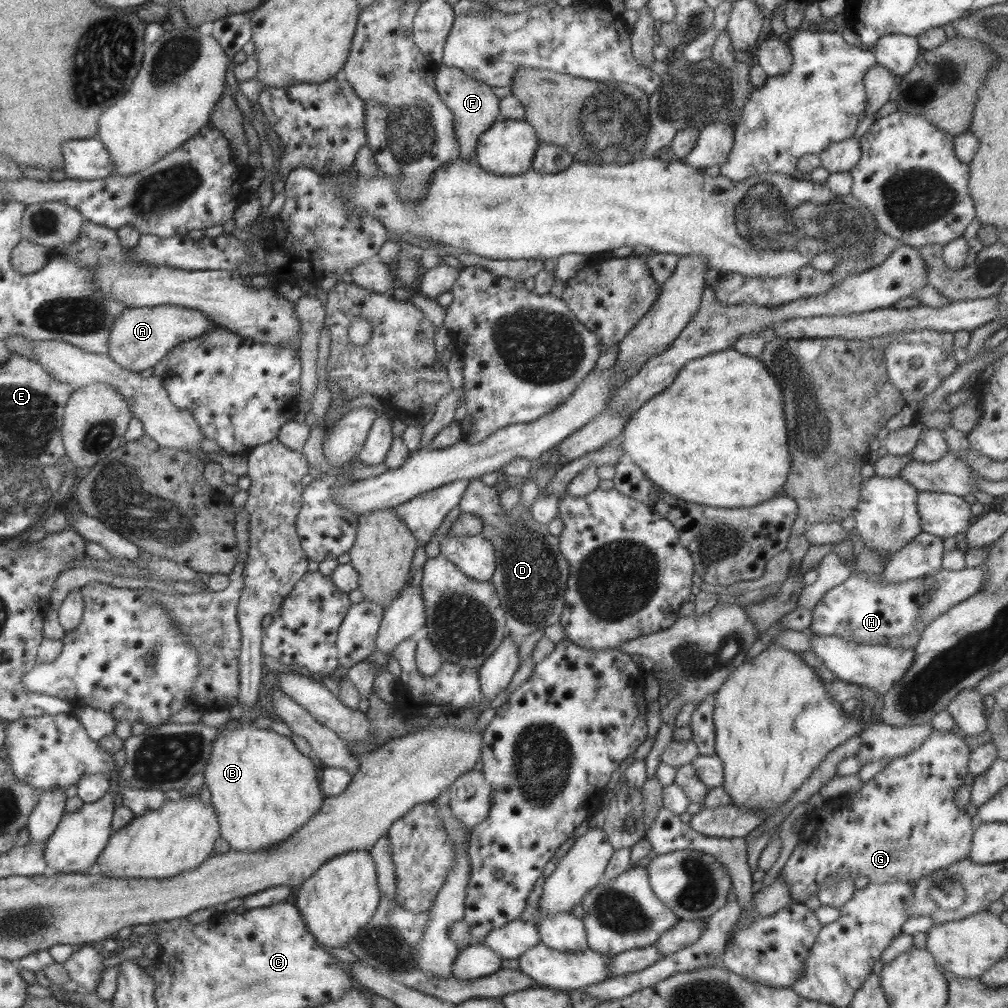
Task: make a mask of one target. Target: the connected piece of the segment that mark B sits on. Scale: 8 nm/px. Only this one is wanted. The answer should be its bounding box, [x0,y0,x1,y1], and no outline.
[203,719,324,851]

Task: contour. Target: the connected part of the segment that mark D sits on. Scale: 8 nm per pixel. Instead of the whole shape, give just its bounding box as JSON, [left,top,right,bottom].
[457,480,569,639]

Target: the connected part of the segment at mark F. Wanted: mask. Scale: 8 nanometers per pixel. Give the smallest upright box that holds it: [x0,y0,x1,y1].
[434,65,500,160]

